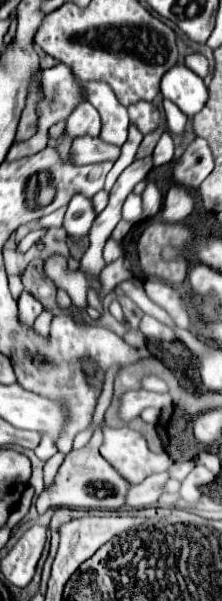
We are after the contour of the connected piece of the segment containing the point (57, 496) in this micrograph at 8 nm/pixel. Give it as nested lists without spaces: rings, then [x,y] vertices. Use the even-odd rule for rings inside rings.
[[[99,429],[93,433],[91,441],[83,449],[71,451],[65,457],[63,465],[59,467],[59,473],[55,475],[53,485],[47,487],[35,501],[39,513],[45,513],[47,509],[57,509],[57,507],[107,509],[107,511],[117,511],[117,509],[127,507],[125,499],[127,499],[127,493],[129,493],[131,485],[113,465],[109,465],[107,459],[103,459],[103,455],[99,453],[97,435],[101,435]]]

